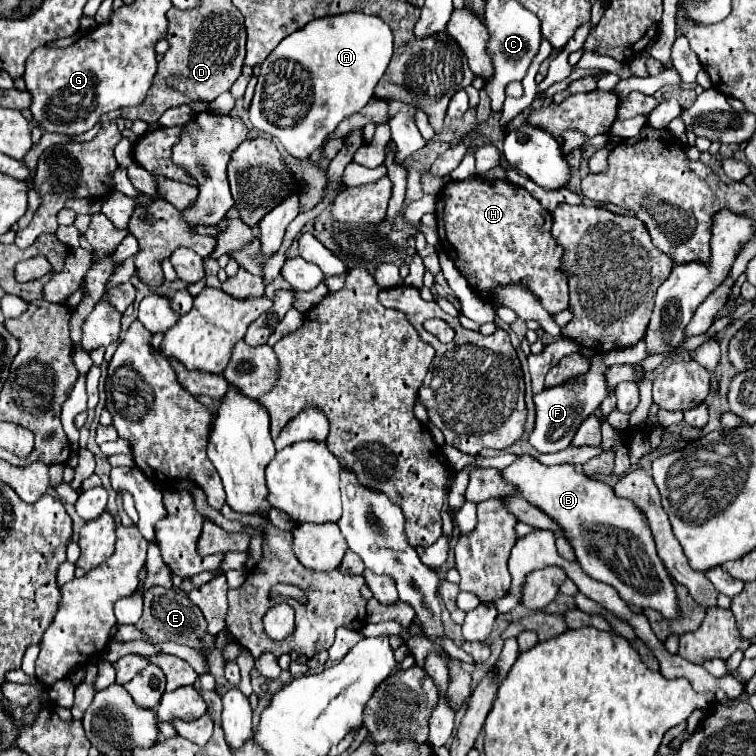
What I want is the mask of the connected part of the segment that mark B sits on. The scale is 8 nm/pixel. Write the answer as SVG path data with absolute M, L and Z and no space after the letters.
M529 454L517 456L517 460L501 470L501 474L505 482L515 486L517 496L523 496L523 500L555 518L555 524L565 532L583 572L599 582L611 584L623 602L641 610L653 608L667 616L667 620L679 620L675 584L655 552L647 518L639 512L637 504L615 496L611 486L587 476L577 466L547 466Z

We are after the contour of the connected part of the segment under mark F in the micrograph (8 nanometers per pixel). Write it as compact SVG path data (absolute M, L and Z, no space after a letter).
M593 352L591 368L587 374L579 376L579 380L567 380L567 384L561 384L559 388L545 388L543 392L535 394L533 400L537 406L537 422L533 434L529 436L531 446L535 446L539 452L565 450L571 444L579 424L599 408L603 398L609 396L611 388L607 384L607 372L609 366L603 362L603 354Z

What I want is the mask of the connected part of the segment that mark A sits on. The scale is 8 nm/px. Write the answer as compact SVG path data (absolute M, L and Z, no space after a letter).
M345 12L311 20L305 28L289 34L261 64L249 120L257 130L277 138L293 158L307 160L341 120L369 102L391 54L391 28L377 16Z

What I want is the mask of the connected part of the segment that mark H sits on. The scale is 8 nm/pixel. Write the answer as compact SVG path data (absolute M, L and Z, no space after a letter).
M469 178L449 182L437 200L437 232L443 250L455 262L481 298L503 284L523 282L539 296L543 308L557 314L569 304L567 278L559 270L563 248L551 236L553 216L541 210L541 204L521 186L511 182L485 182Z

